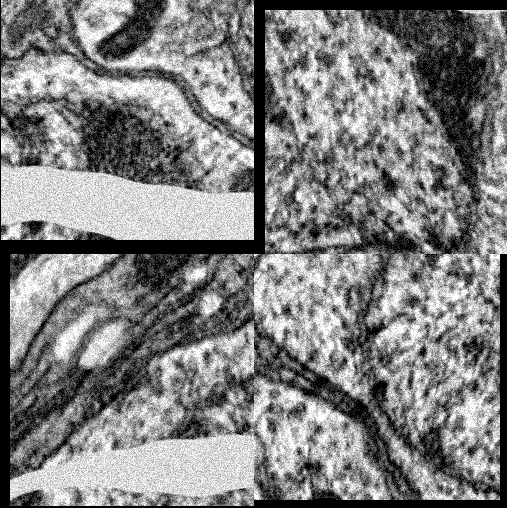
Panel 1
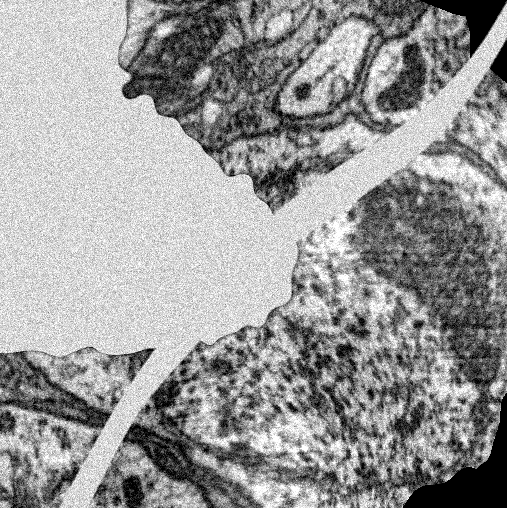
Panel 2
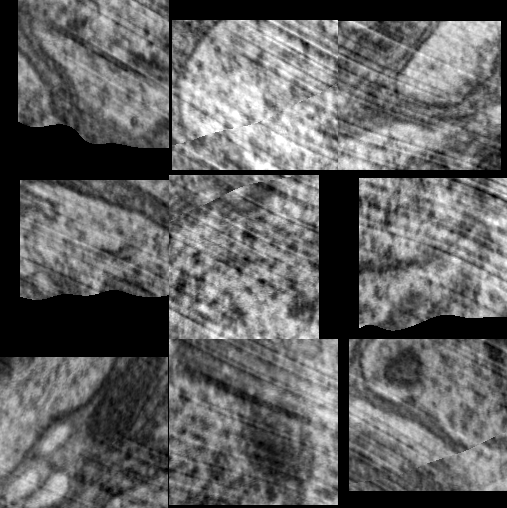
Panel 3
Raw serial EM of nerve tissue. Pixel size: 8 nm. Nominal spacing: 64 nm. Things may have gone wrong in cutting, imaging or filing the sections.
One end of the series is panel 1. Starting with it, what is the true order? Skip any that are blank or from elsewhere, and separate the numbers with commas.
1, 2, 3

